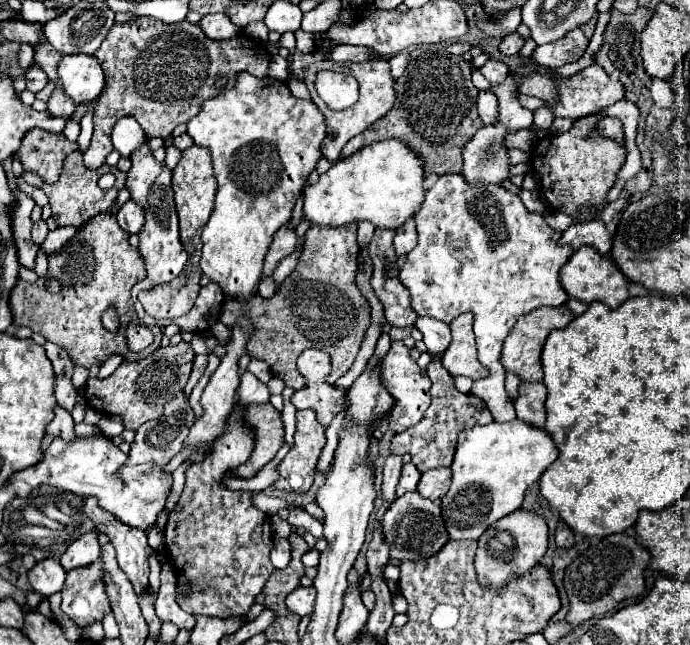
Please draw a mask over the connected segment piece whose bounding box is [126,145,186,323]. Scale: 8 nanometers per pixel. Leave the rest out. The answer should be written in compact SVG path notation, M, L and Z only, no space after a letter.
M146 145L140 151L136 151L130 159L132 159L134 167L132 167L132 171L128 171L126 187L132 193L132 201L136 201L144 209L144 215L146 215L146 223L140 231L140 245L138 245L140 255L146 265L146 279L132 287L132 299L137 316L144 323L148 323L148 315L144 313L144 309L137 299L138 293L152 289L160 281L170 281L170 279L178 277L182 271L182 265L186 265L186 251L184 251L184 245L180 243L180 235L178 235L178 215L176 215L176 207L174 207L174 191L170 187L172 173L166 169L166 165L154 161L152 151Z

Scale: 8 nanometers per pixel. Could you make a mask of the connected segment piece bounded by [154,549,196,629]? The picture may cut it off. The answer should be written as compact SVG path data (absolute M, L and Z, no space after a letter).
M162 549L162 575L160 575L160 593L158 593L158 599L154 603L156 607L156 615L160 617L160 621L172 621L174 625L178 627L184 627L184 629L192 629L196 619L194 615L188 615L184 613L184 609L176 603L176 581L172 581L172 563L168 563L168 551Z

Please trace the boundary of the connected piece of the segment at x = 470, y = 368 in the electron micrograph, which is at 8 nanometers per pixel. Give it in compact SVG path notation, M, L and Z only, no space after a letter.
M458 315L452 323L452 341L442 355L442 363L452 377L468 375L472 379L482 379L488 375L488 369L478 361L476 343L472 335L472 315Z

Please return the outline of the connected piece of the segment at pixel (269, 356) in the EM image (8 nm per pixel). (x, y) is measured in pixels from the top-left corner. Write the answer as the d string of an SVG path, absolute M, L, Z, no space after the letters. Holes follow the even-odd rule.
M356 223L342 227L312 225L306 231L304 251L296 269L284 279L276 295L270 299L254 297L248 303L248 315L256 327L256 335L248 343L248 355L252 359L266 361L272 375L280 377L292 389L300 389L304 385L304 377L300 371L296 371L296 359L300 357L300 351L314 347L330 355L332 371L326 379L330 385L352 367L360 351L362 339L372 319L370 305L356 285L358 251ZM262 301L266 301L268 307L262 307ZM310 323L312 329L304 331L304 327Z

